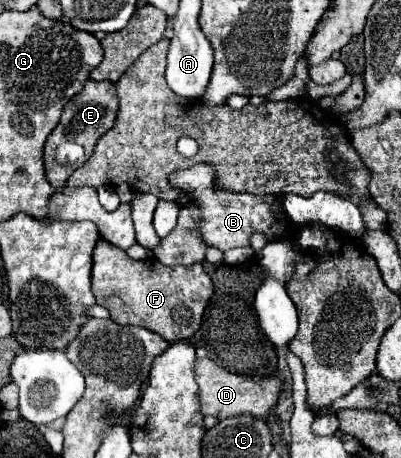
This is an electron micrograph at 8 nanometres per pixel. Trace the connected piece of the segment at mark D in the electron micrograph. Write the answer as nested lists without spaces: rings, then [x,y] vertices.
[[[202,358],[194,364],[196,382],[198,382],[198,400],[200,400],[200,412],[204,416],[214,416],[218,420],[238,416],[238,414],[252,414],[256,418],[266,418],[268,410],[278,402],[280,394],[280,378],[278,376],[244,376],[244,374],[232,374],[224,368],[220,368],[214,360]]]

